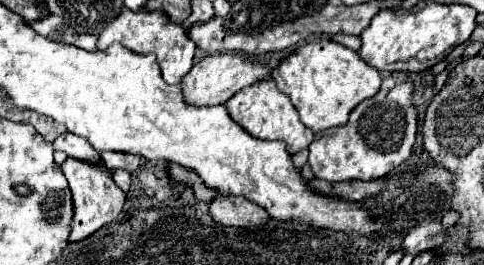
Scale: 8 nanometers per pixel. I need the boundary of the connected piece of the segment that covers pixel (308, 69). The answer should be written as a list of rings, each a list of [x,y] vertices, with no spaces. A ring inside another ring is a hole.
[[[315,39],[299,47],[273,69],[273,81],[291,99],[301,121],[315,133],[345,125],[351,109],[363,99],[373,97],[381,87],[381,75],[375,67],[363,63],[353,49],[329,39]]]

